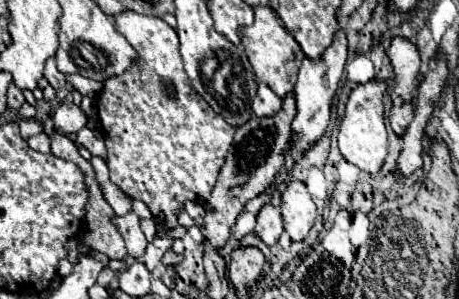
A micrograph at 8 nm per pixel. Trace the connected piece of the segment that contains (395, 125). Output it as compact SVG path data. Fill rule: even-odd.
M402 103L402 107L394 107L390 113L390 125L396 135L402 135L412 119L412 103Z

